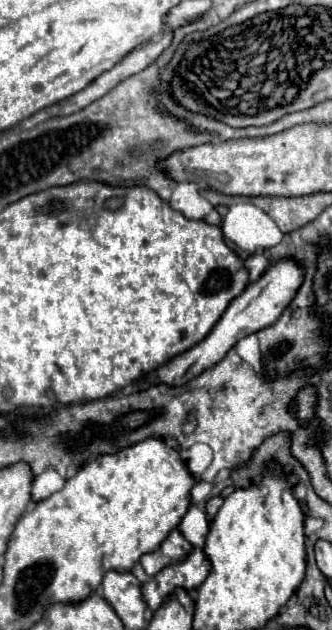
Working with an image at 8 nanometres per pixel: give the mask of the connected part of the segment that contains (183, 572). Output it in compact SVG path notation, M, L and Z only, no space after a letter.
M193 548L183 560L165 566L151 582L143 584L143 598L151 610L157 610L163 600L177 588L197 588L209 574L211 562L205 556L203 548Z

